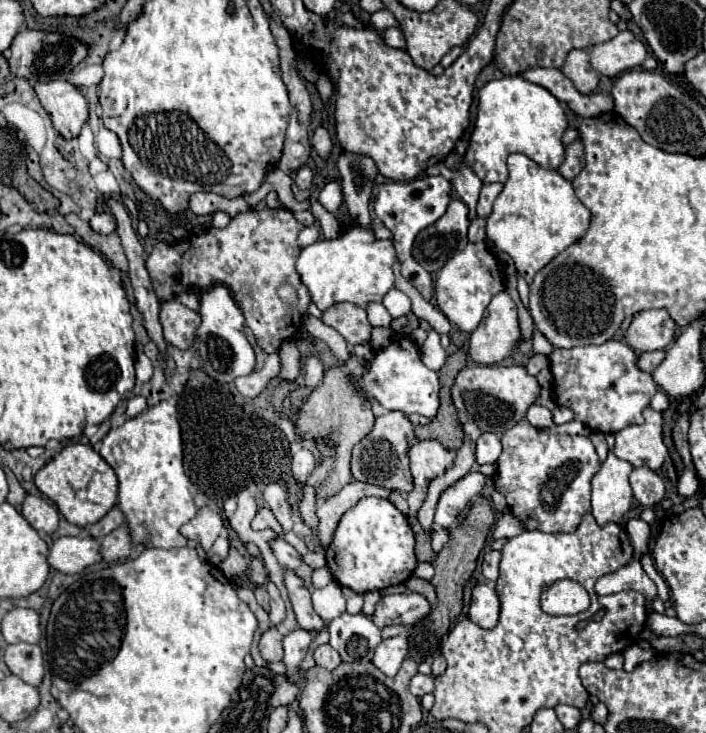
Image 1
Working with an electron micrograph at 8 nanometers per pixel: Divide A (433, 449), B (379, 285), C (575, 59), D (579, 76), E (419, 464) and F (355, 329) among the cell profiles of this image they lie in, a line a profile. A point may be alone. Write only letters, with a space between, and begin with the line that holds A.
A E
B
C D
F

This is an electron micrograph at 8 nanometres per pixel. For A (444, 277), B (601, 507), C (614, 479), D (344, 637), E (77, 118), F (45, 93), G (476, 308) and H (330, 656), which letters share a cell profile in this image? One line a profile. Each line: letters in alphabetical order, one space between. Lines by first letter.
A G
B C
D
E F
H

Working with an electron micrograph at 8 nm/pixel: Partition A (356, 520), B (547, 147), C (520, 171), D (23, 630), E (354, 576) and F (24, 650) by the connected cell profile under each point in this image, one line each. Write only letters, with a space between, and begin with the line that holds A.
A E
B
C
D
F

